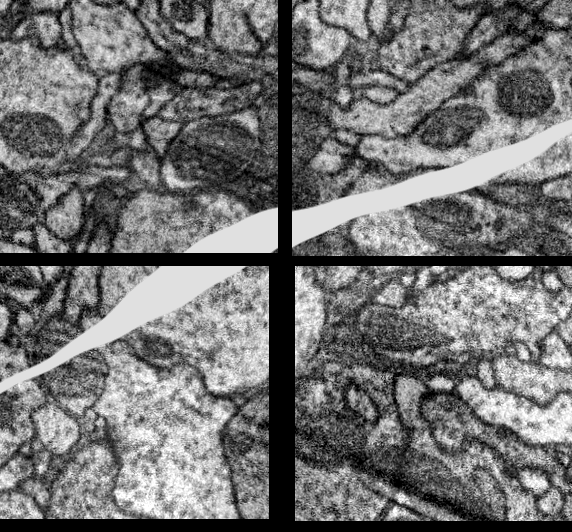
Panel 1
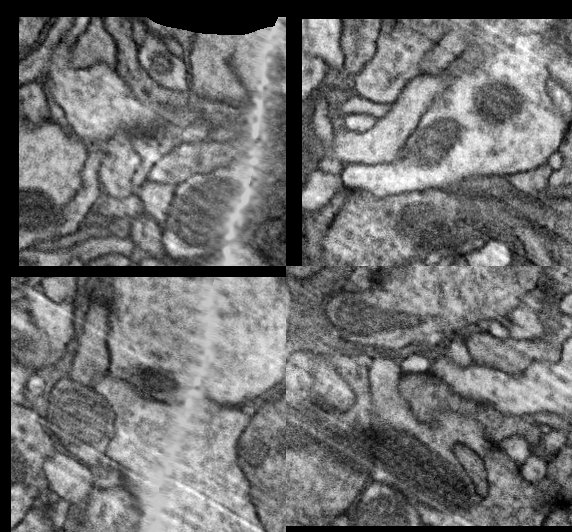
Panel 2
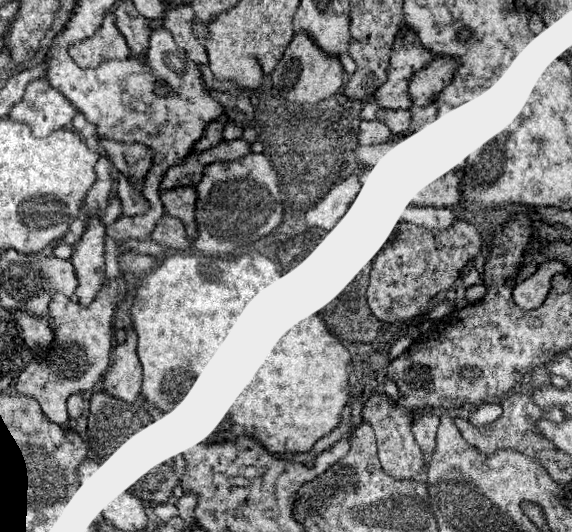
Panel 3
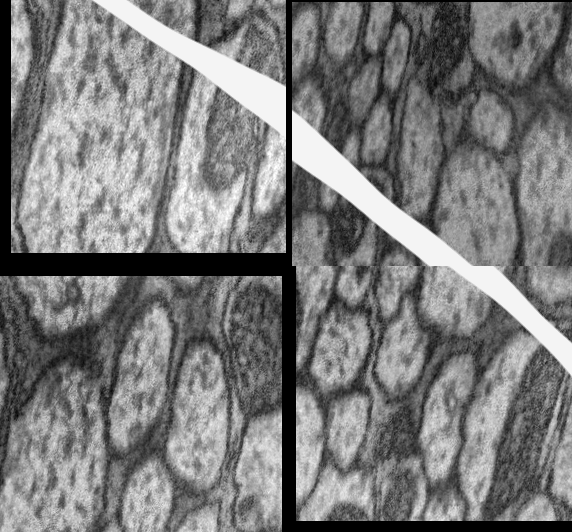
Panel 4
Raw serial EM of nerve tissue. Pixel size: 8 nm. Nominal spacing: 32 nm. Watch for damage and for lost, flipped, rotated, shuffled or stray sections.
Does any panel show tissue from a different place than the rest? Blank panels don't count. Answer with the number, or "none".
4

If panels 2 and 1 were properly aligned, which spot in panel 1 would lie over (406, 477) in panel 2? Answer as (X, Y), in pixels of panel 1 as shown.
(426, 502)

